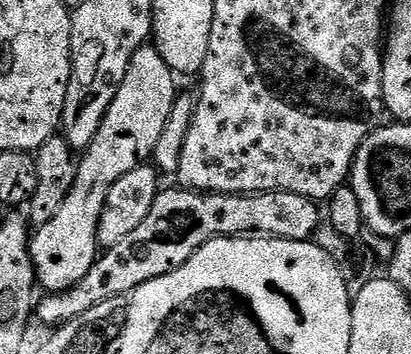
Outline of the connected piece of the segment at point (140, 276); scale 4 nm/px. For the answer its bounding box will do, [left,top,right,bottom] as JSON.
[34,188,322,328]

